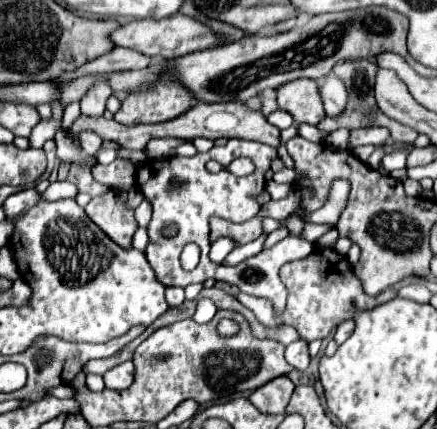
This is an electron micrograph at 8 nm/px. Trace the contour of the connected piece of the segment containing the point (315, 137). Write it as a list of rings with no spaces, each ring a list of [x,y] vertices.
[[[301,123],[301,125],[297,127],[297,131],[299,131],[299,135],[301,135],[301,137],[305,137],[305,139],[309,139],[309,141],[313,141],[313,143],[323,141],[323,133],[321,133],[317,127],[313,127],[313,125]]]

